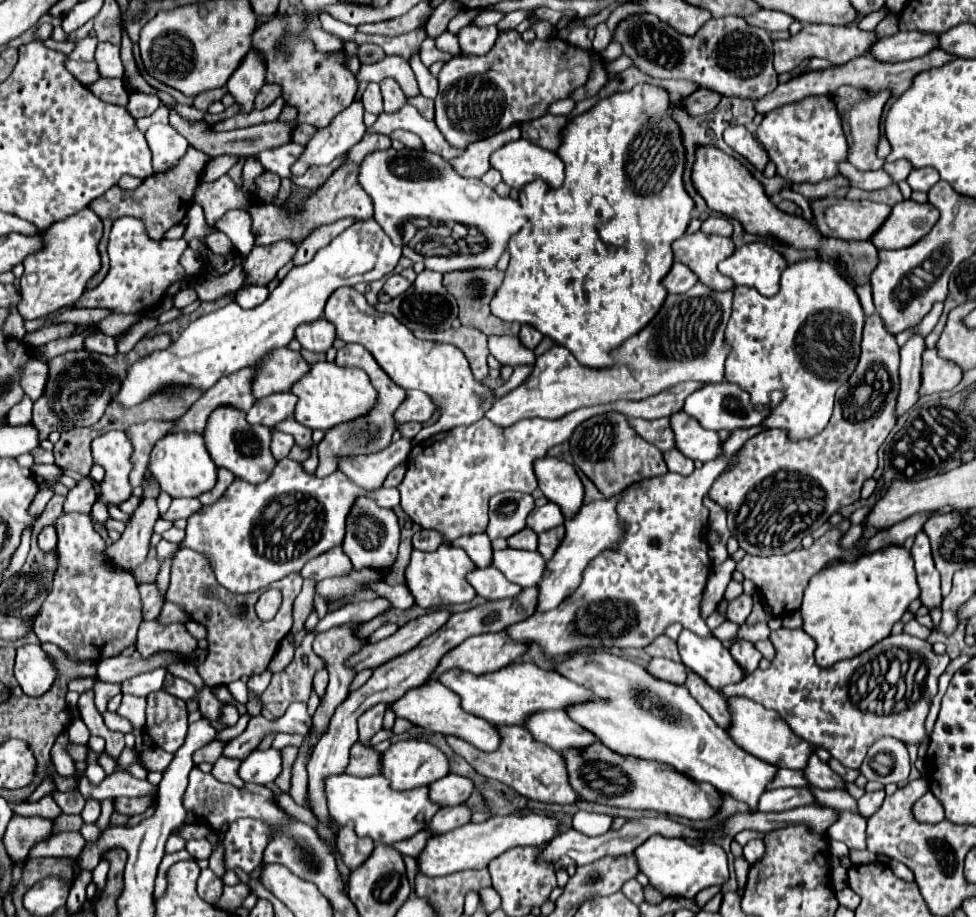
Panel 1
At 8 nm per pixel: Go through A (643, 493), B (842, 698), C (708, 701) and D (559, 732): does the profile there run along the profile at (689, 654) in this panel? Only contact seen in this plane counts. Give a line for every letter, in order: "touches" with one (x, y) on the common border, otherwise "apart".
A: touches (696, 633)
B: touches (733, 683)
C: touches (703, 679)
D: apart

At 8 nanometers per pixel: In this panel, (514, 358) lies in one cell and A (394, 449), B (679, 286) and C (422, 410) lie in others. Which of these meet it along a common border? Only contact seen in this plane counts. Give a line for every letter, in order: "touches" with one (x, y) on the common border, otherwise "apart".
A: apart
B: apart
C: apart

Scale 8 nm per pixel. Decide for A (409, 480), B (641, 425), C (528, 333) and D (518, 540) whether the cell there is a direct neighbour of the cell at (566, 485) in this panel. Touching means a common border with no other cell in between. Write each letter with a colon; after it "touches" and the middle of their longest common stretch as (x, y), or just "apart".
A: touches (534, 469)
B: apart
C: apart
D: apart

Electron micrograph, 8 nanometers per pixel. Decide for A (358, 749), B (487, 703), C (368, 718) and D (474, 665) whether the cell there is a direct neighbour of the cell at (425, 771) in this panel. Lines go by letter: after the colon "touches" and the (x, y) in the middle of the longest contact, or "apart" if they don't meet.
A: touches (381, 764)
B: apart
C: apart
D: apart

